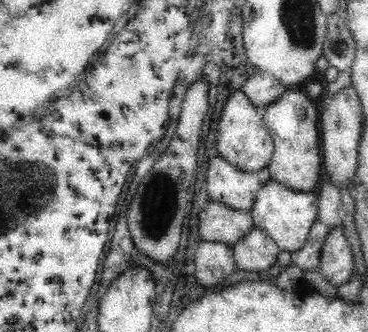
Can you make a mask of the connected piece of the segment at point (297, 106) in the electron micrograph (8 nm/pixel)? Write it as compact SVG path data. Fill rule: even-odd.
M288 88L276 101L268 104L263 124L271 133L275 143L268 170L271 179L292 190L313 192L321 179L322 157L320 157L321 133L319 130L319 114L321 104L298 89Z

